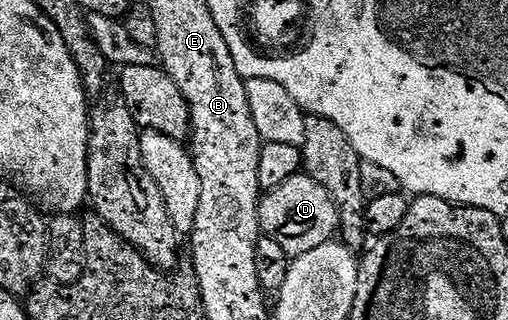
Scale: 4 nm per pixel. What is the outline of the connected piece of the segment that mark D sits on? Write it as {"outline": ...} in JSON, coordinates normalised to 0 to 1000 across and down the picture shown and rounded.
{"outline":[[[604,541],[579,553],[563,553],[555,578],[539,578],[539,591],[518,600],[508,653],[512,719],[522,738],[545,747],[551,759],[583,759],[598,747],[606,772],[624,772],[636,759],[652,759],[663,744],[669,716],[669,656],[661,650],[657,616],[612,559]]]}

